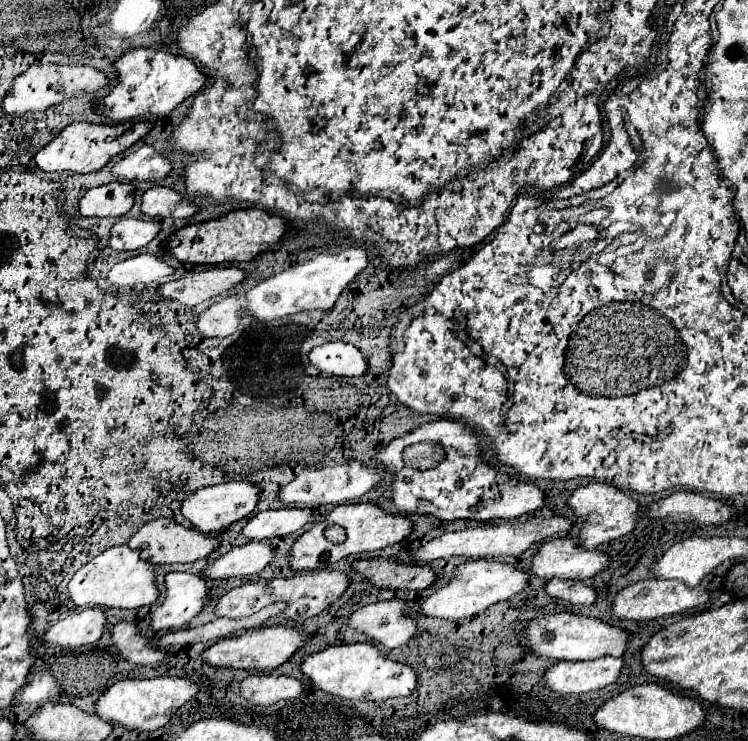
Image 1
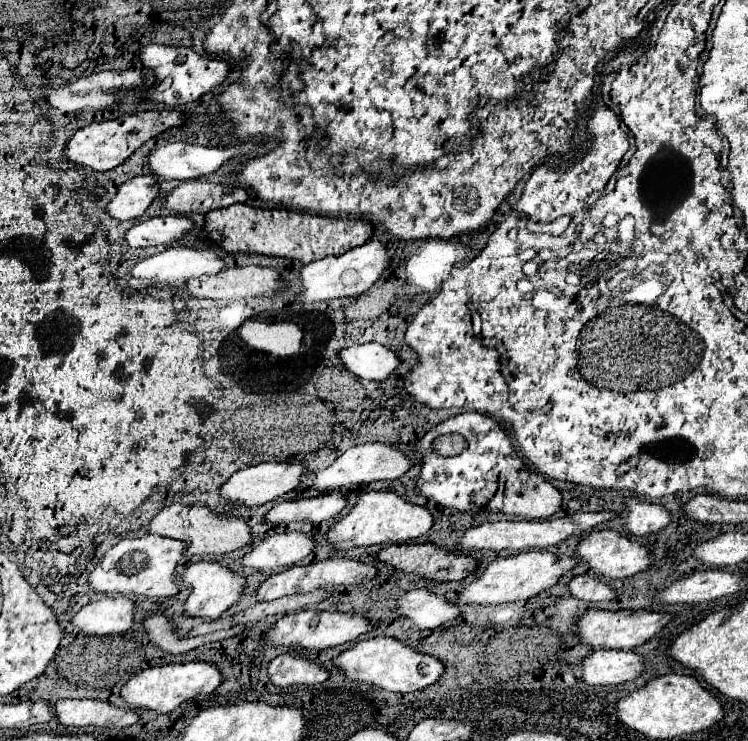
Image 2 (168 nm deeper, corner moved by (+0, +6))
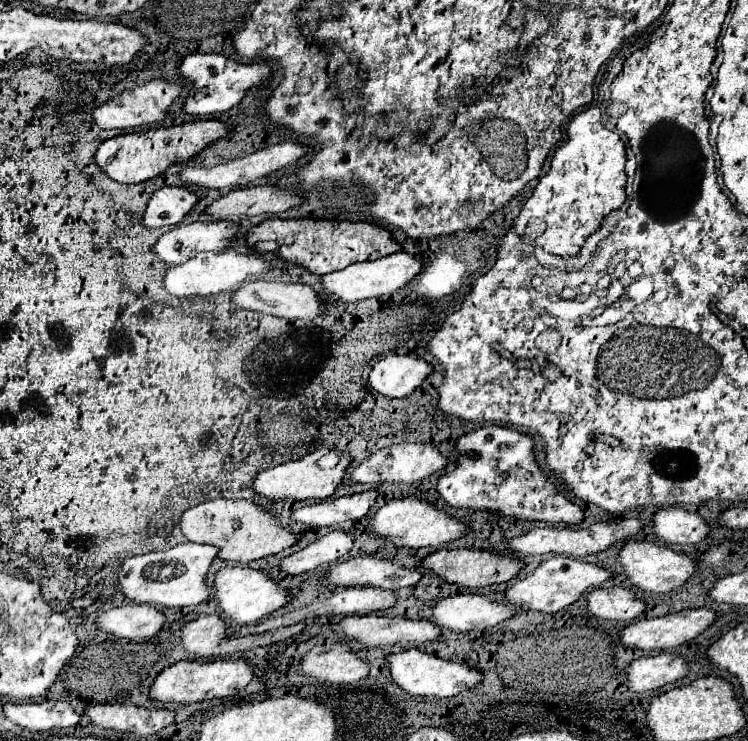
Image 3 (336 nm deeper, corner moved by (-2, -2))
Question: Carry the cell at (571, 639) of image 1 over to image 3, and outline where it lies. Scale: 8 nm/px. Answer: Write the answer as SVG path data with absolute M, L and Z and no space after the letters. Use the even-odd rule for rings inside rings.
M701 607L701 609L687 609L687 611L679 611L673 615L665 615L665 617L657 617L657 619L641 619L637 623L631 623L629 627L625 627L621 631L621 641L625 647L629 649L643 649L643 651L653 651L653 649L671 649L671 647L679 647L683 643L689 643L691 639L695 639L697 635L701 635L707 627L711 627L717 621L719 613L715 609L709 607Z

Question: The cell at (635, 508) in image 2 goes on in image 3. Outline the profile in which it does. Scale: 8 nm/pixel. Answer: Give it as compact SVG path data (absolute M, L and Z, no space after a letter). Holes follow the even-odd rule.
M663 509L653 517L653 531L669 545L687 545L701 543L711 529L697 513L685 509Z

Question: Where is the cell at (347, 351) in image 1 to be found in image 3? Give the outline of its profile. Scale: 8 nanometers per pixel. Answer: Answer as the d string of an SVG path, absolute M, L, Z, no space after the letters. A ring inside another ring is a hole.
M385 355L375 363L369 383L387 397L409 397L433 373L433 367L411 355Z

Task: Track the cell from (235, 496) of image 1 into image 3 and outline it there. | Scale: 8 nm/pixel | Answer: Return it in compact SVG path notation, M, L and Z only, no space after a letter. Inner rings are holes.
M321 447L313 453L307 453L305 457L299 457L295 461L277 465L273 469L265 469L255 479L255 491L265 495L271 501L279 499L327 499L335 493L339 483L343 481L345 469L349 467L351 457L339 449Z

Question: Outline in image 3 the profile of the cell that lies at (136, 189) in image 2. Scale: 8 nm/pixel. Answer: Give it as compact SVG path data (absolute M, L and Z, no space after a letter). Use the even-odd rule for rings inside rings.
M161 187L153 193L143 225L145 227L171 227L179 225L191 209L197 205L199 197L187 187Z

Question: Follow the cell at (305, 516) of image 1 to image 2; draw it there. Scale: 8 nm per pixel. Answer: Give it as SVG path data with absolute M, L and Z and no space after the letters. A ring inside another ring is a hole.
M323 493L317 497L301 497L295 501L277 503L267 515L265 521L273 525L293 523L293 521L309 521L313 525L339 515L345 507L345 497L341 493Z

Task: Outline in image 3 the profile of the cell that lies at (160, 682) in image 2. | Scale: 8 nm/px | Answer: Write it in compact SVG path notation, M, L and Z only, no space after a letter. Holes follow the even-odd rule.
M237 659L237 661L179 661L159 673L151 687L151 699L161 703L195 703L205 699L219 699L219 697L233 697L237 691L245 689L249 681L253 679L253 669L249 661Z

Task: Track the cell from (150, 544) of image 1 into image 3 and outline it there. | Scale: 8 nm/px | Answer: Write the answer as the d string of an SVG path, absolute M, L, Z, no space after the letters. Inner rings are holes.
M215 499L201 503L193 509L187 509L181 519L181 529L183 535L193 541L193 543L209 543L219 547L219 559L231 561L231 563L241 563L247 565L255 559L269 557L275 553L285 551L287 547L293 547L295 543L301 541L301 537L289 527L281 525L271 507L259 507L257 503L249 499Z

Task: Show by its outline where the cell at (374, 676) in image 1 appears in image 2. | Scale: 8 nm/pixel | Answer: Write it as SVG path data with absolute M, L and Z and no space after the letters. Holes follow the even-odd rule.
M393 637L363 639L359 643L355 643L351 649L333 657L333 665L339 669L341 675L345 675L347 679L351 679L355 683L367 683L367 685L375 685L385 691L399 691L399 693L419 691L419 689L435 683L439 679L439 675L443 673L441 661L437 661L429 655L421 655Z

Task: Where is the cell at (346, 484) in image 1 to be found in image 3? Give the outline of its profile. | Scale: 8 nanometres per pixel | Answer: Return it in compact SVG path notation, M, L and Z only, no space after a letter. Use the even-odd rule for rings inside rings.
M399 443L399 445L379 449L367 461L357 465L353 471L353 481L371 483L371 485L377 485L377 483L415 483L415 481L423 481L425 477L445 469L447 465L449 465L449 457L443 455L431 443Z

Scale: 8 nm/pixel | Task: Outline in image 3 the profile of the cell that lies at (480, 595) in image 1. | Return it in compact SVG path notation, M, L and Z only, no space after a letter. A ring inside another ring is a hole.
M557 555L557 557L551 557L549 561L545 561L543 565L539 565L527 579L517 581L513 587L509 587L505 597L513 605L527 605L533 611L557 613L557 611L569 607L571 603L575 603L587 589L599 587L601 583L605 583L611 577L613 577L613 573L609 569L603 569L599 565L585 563L585 561L579 561L573 557Z

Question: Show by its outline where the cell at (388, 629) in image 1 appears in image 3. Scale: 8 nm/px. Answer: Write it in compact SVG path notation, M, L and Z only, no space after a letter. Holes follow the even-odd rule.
M455 595L441 599L435 609L435 623L439 627L449 627L451 631L485 631L489 627L495 627L499 623L509 621L513 615L517 615L515 605L505 605L497 601L489 601L485 595Z

